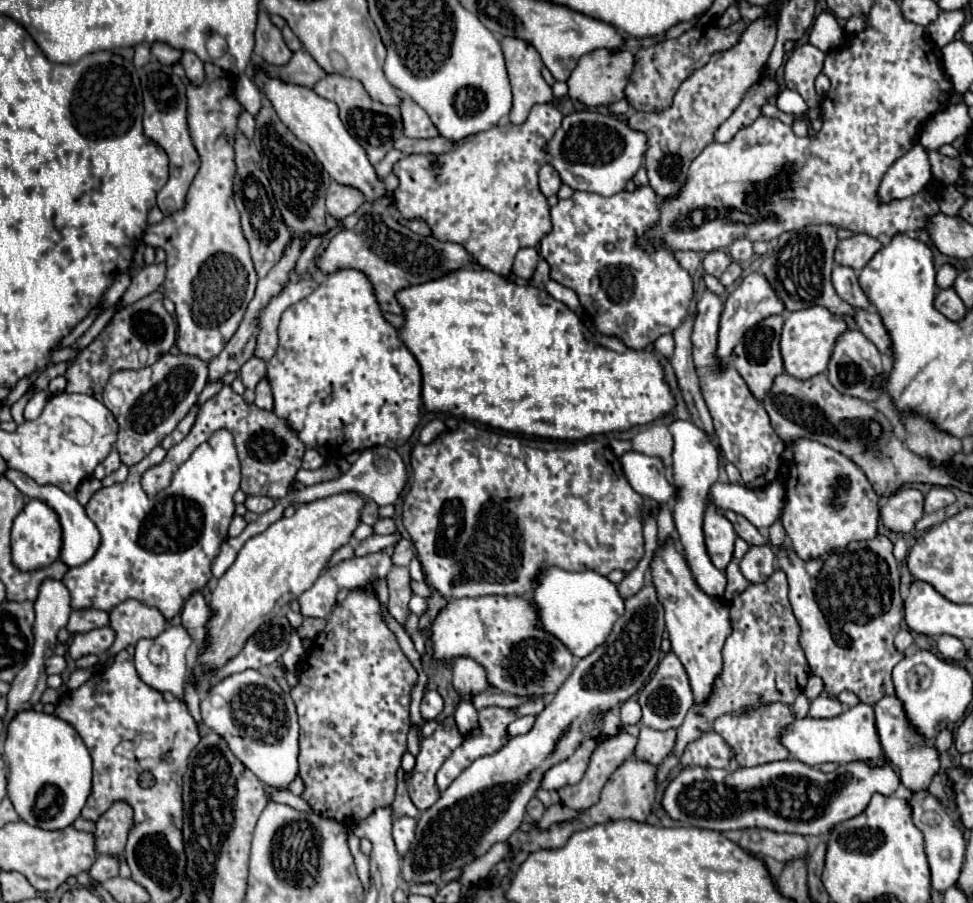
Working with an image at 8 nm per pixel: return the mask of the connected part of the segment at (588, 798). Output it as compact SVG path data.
M618 732L612 738L604 738L598 748L590 756L588 770L584 778L574 786L564 786L558 790L562 804L574 810L586 810L600 800L600 792L612 772L632 756L638 738L630 736L628 732Z

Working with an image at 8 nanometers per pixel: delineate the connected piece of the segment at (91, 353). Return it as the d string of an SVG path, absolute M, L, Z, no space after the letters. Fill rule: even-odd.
M154 292L134 302L132 306L126 306L124 310L116 312L112 324L108 324L88 348L78 352L76 362L64 374L68 380L66 390L100 398L110 374L126 368L140 368L140 360L138 360L140 348L148 348L150 364L154 364L160 356L164 356L174 346L174 340L176 340L176 322L162 304L162 292Z

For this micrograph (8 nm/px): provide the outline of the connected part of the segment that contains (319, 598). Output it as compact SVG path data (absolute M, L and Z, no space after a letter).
M376 552L376 554L364 556L364 558L352 558L352 560L340 562L338 566L322 572L322 576L312 584L312 588L308 588L306 592L302 592L302 596L298 598L298 602L300 602L300 614L302 616L312 616L312 618L328 618L330 612L332 612L332 608L334 608L336 594L340 590L354 590L354 588L366 586L372 580L384 578L392 570L392 566L394 564L392 564L392 560L390 560L390 556L386 552Z

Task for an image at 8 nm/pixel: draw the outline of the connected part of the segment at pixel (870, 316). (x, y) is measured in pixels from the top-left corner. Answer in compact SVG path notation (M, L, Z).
M856 308L856 324L860 328L860 332L872 340L876 344L876 348L886 354L886 356L892 356L892 340L890 340L890 334L880 318L880 314L876 310L858 310Z

